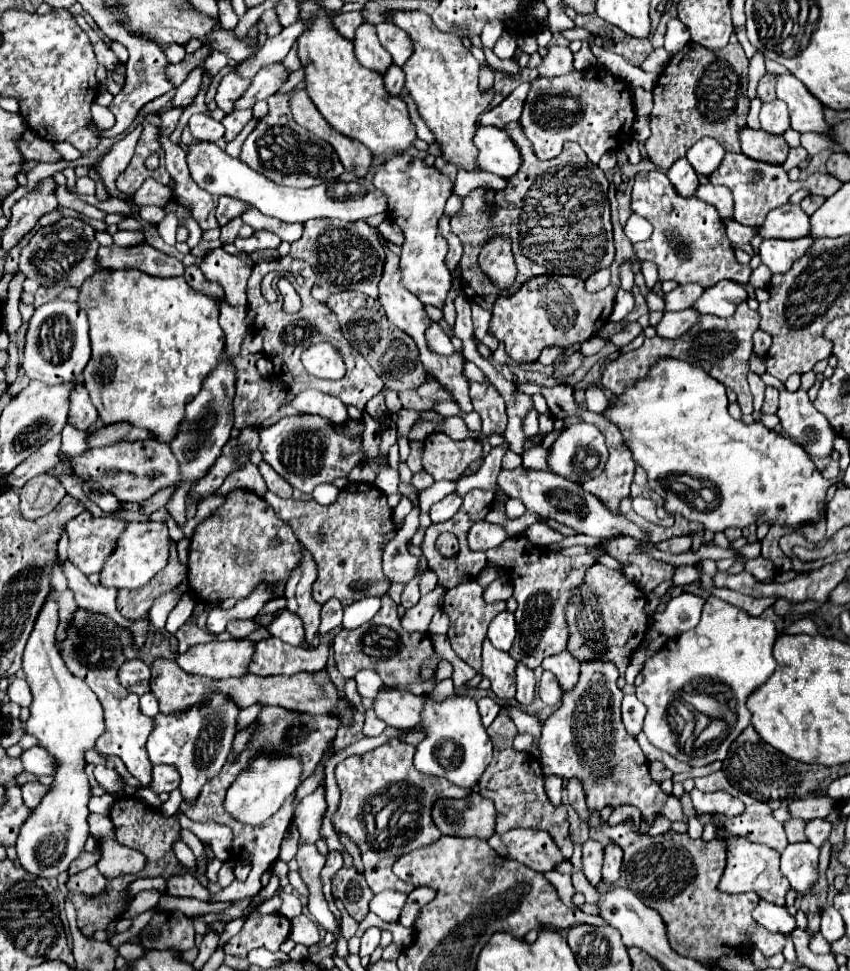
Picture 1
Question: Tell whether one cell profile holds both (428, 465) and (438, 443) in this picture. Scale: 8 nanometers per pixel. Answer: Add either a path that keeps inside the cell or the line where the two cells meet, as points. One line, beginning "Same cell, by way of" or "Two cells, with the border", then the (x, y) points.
Same cell, by way of (429, 454)

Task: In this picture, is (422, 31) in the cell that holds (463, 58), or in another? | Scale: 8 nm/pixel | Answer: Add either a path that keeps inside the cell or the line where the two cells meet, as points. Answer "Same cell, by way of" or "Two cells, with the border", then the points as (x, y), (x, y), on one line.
Same cell, by way of (462, 54)

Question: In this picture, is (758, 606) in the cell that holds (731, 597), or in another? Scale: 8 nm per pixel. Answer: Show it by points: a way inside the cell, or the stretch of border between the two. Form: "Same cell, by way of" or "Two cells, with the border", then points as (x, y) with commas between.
Same cell, by way of (755, 607)

